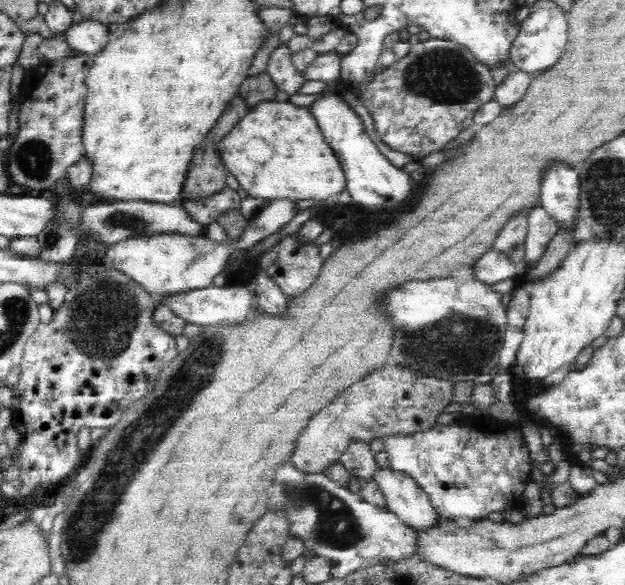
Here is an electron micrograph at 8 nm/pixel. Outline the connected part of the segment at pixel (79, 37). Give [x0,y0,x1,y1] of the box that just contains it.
[65,20,109,58]

